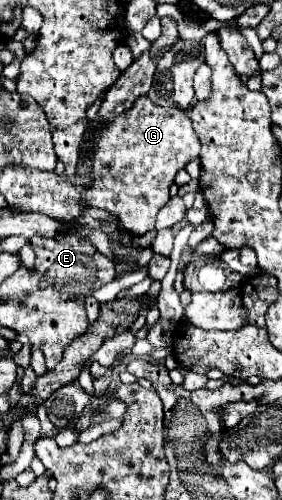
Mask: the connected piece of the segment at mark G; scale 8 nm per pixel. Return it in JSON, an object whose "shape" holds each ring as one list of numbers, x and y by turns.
{"shape":[[144,107,140,111,128,109,122,115,116,115,108,121,98,123,92,131,88,131,84,139,86,155,80,157,76,167,76,177,88,179,88,187,82,187,82,199,96,209,108,211,120,229,132,235,144,235,154,229,156,213,170,201,170,185,174,183,174,175,200,153,200,141,192,129,192,121,184,109,174,107]]}

